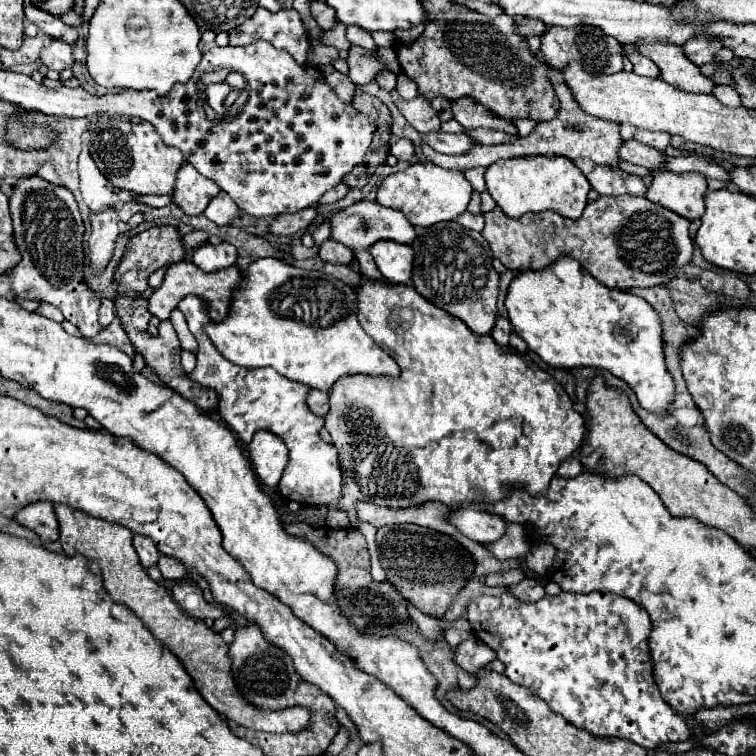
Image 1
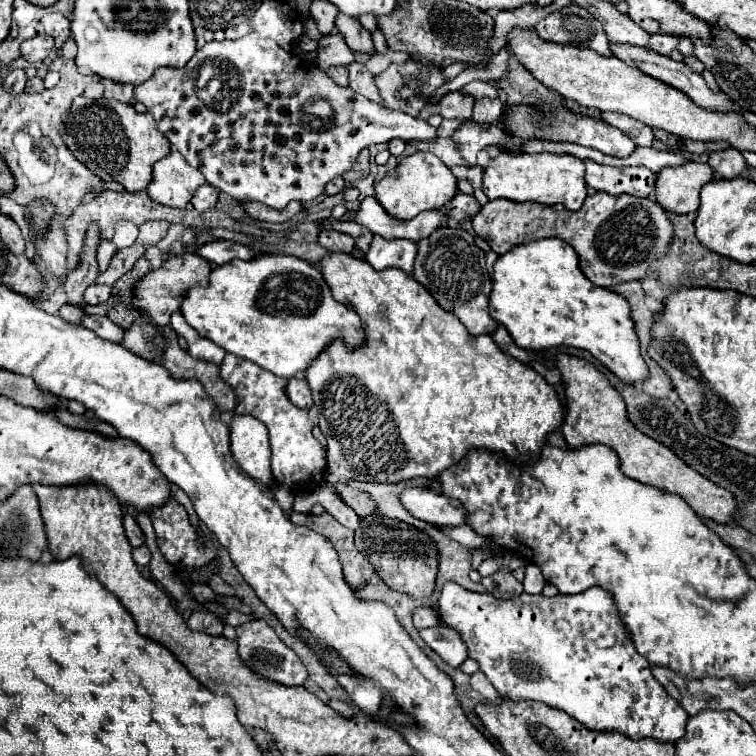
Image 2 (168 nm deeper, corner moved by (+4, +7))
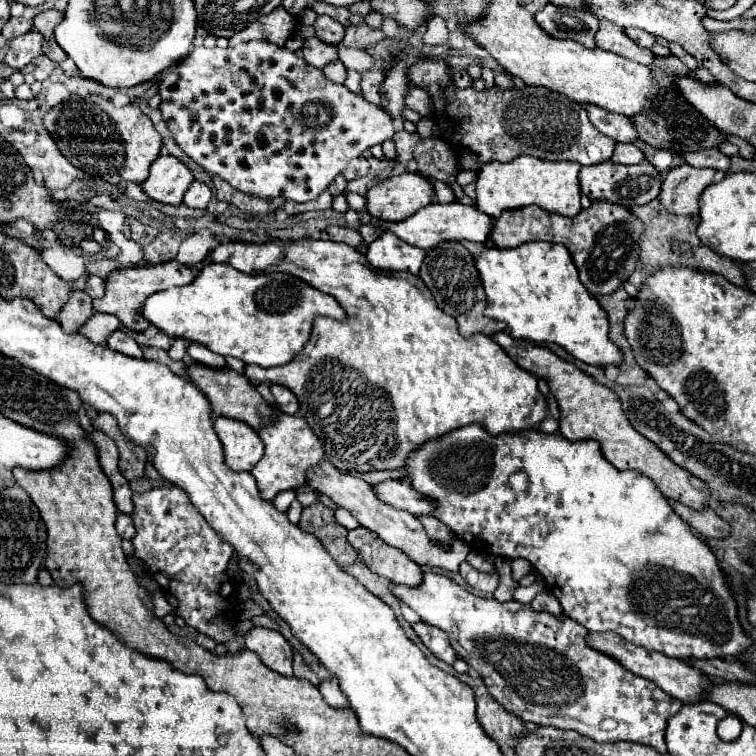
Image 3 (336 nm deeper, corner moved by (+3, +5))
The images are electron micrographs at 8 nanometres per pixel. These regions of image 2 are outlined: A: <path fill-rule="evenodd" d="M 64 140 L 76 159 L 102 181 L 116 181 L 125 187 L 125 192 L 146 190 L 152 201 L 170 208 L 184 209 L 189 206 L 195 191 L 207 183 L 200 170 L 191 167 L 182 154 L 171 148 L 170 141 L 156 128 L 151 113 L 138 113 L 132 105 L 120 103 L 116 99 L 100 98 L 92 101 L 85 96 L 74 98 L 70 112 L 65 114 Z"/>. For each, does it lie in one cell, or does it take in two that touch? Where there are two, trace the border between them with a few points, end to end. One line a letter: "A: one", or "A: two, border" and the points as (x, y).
A: two, border (172, 149), (164, 158), (160, 158), (153, 165), (151, 181), (146, 189)

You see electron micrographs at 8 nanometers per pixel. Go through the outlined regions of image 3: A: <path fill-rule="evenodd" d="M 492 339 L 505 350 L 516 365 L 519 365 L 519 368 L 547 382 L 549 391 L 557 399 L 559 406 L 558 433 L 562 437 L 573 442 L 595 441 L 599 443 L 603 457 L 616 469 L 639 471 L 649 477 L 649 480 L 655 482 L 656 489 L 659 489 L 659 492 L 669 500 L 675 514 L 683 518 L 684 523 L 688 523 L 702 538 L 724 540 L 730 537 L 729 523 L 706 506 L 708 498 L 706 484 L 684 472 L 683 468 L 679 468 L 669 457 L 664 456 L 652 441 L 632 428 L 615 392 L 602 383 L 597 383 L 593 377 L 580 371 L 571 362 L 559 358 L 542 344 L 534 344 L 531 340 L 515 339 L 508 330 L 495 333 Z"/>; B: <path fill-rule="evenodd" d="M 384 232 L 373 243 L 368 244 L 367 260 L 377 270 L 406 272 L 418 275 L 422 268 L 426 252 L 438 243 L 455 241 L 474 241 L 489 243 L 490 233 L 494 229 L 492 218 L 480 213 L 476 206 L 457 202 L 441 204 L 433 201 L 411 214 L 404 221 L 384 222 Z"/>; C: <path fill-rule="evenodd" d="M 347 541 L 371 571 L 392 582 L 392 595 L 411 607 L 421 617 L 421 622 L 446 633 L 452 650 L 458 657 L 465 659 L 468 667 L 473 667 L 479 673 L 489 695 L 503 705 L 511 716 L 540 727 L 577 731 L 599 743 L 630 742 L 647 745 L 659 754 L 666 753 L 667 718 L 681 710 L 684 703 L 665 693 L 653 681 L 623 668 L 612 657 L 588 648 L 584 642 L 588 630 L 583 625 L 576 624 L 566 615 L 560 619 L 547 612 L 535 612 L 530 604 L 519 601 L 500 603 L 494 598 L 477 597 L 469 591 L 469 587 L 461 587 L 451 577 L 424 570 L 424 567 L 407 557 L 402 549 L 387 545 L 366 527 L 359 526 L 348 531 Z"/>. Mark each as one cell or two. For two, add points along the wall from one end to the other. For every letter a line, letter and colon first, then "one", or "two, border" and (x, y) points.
A: two, border (669, 500), (678, 500), (696, 509), (702, 509), (705, 505)
B: two, border (384, 230), (389, 230), (408, 244), (418, 246), (426, 251)
C: two, border (423, 569), (417, 584), (392, 584)

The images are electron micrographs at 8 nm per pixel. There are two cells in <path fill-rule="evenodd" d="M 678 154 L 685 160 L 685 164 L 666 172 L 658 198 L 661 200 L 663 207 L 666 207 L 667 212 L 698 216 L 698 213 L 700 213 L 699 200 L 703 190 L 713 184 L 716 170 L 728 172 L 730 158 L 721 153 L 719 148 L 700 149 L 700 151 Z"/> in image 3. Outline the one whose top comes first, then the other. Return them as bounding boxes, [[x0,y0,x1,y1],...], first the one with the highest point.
[[678,148,730,172],[659,164,715,215]]

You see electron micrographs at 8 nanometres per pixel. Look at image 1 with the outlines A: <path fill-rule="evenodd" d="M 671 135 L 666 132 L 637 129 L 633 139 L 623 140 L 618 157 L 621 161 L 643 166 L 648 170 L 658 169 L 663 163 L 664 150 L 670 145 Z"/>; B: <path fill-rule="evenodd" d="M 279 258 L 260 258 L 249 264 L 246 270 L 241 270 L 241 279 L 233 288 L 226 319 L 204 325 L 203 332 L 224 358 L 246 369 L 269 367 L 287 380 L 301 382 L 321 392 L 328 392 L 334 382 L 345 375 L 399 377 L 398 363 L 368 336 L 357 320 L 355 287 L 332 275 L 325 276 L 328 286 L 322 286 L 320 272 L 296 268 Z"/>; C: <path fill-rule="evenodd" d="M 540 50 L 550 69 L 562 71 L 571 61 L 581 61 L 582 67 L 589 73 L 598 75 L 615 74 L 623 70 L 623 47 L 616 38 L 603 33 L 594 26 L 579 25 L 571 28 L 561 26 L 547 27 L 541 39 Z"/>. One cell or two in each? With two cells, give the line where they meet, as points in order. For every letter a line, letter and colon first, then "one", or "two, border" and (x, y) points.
A: two, border (632, 139), (646, 143), (663, 154)
B: one
C: one

